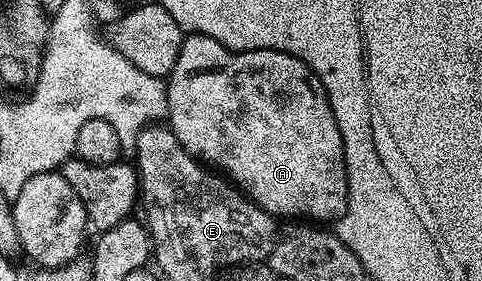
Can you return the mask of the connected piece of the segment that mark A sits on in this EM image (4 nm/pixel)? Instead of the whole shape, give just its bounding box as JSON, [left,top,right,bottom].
[166,33,349,223]

